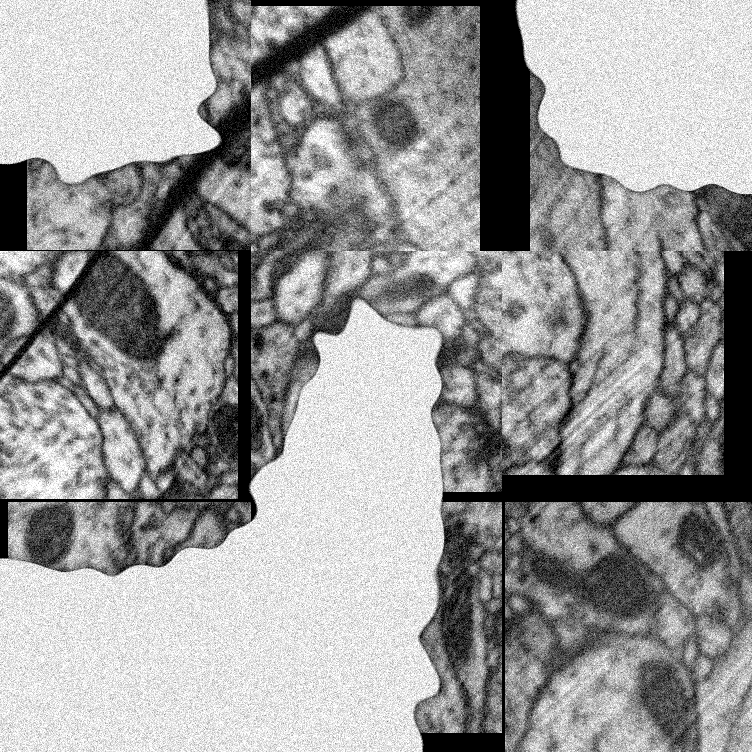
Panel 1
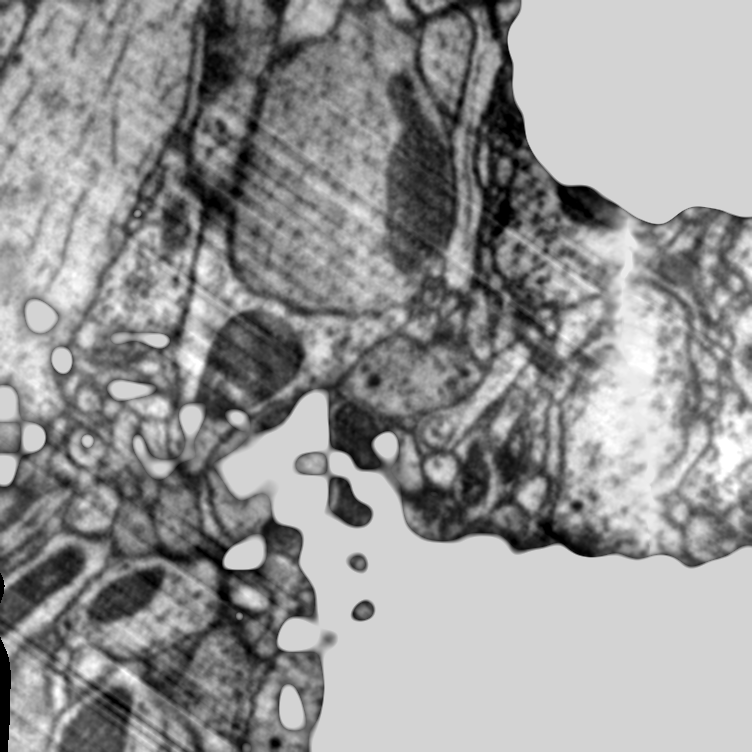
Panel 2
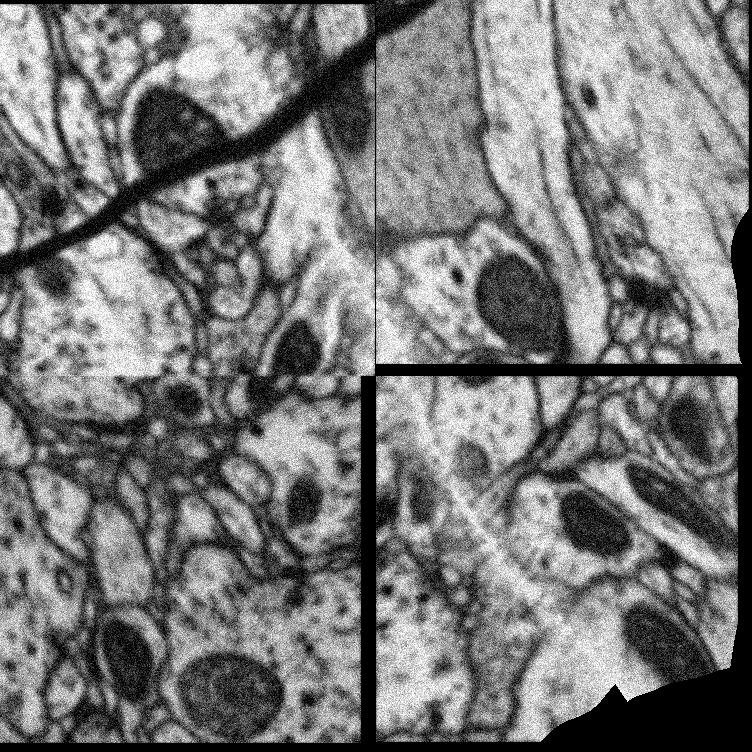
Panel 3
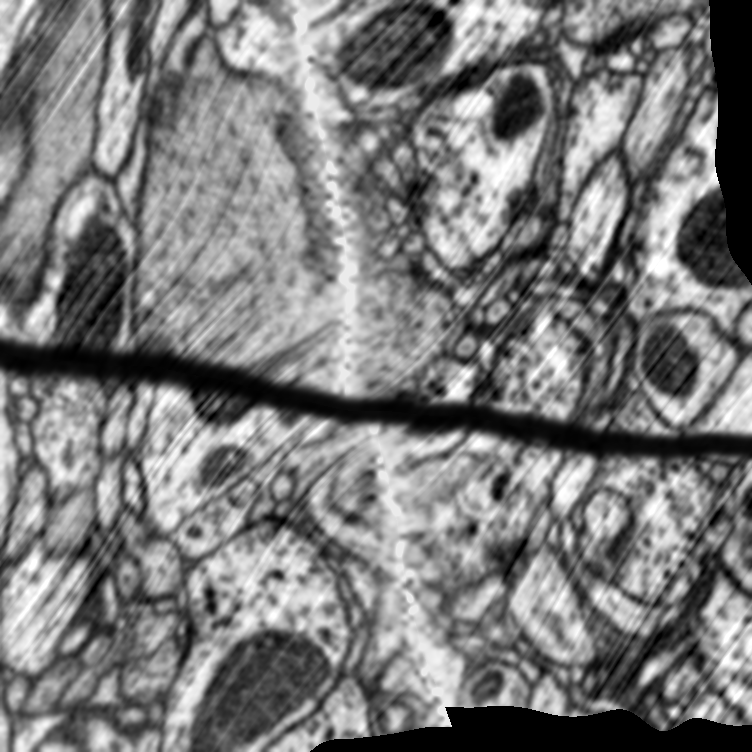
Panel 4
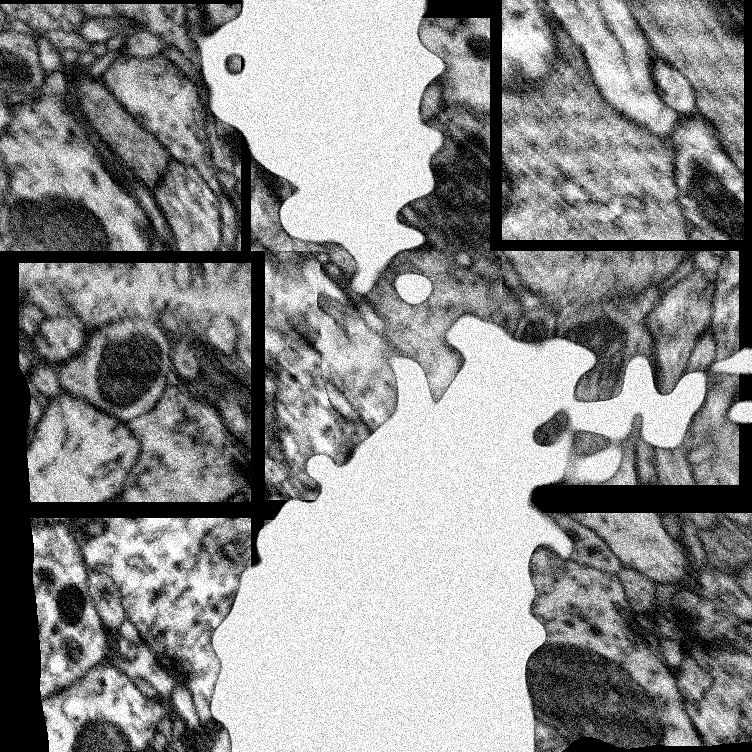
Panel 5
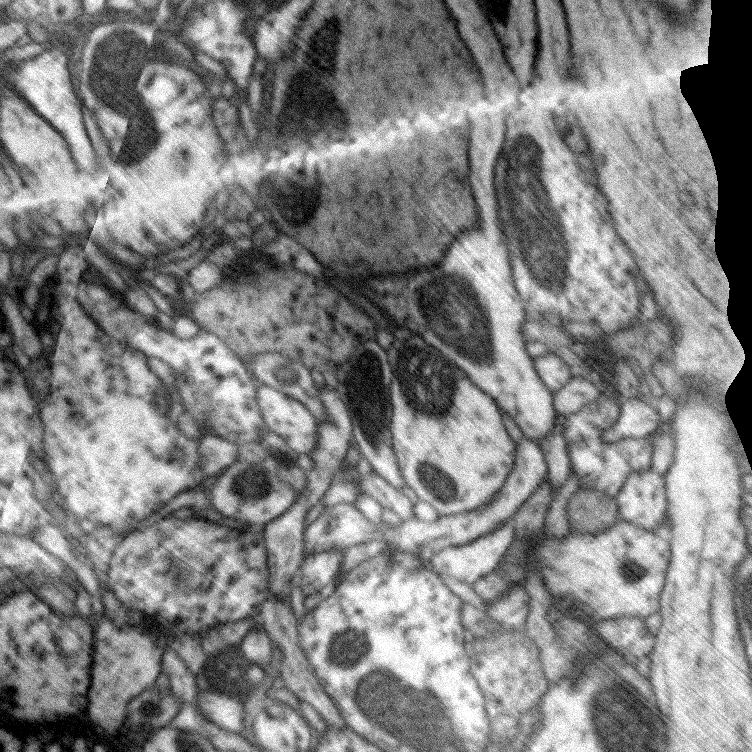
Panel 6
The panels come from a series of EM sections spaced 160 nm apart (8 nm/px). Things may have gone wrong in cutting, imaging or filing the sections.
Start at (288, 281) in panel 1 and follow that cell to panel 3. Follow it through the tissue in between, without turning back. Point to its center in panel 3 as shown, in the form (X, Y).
(282, 248)

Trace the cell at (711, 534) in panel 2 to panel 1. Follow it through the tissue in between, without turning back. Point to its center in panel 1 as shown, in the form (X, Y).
(120, 452)

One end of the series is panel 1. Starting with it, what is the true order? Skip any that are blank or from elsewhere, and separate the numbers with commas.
1, 3, 2, 6, 4, 5

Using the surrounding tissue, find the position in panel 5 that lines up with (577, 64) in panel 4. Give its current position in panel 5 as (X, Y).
(176, 39)

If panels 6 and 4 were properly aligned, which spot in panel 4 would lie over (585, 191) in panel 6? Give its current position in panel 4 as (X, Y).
(24, 262)

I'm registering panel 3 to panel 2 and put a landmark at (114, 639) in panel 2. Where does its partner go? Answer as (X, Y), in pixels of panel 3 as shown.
(629, 576)

